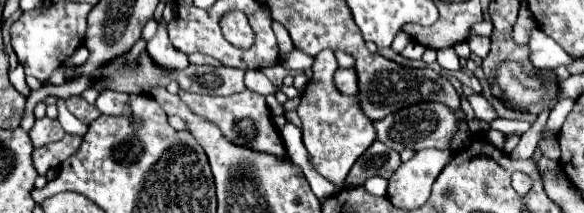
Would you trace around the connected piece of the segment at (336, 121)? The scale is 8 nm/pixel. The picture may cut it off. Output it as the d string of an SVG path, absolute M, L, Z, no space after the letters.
M322 50L314 58L312 66L312 78L302 92L298 116L302 120L302 140L308 150L310 164L314 170L327 180L344 188L345 179L354 166L356 158L366 152L366 146L370 146L376 140L376 128L370 118L362 112L356 96L344 96L334 84L334 72L338 68L338 62L334 58L332 50Z

